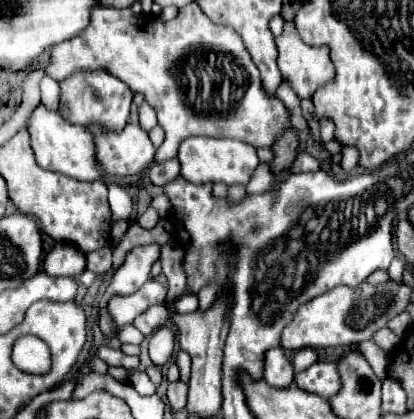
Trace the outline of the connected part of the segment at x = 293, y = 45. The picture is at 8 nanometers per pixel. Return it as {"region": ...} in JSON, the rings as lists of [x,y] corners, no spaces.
{"region":[[[286,21],[284,23],[284,31],[282,35],[276,37],[276,47],[278,47],[278,67],[282,71],[282,79],[290,83],[290,87],[294,89],[294,93],[300,99],[312,99],[314,91],[326,83],[330,83],[330,79],[334,79],[334,65],[330,63],[328,57],[328,47],[312,47],[302,43],[294,21]]]}

